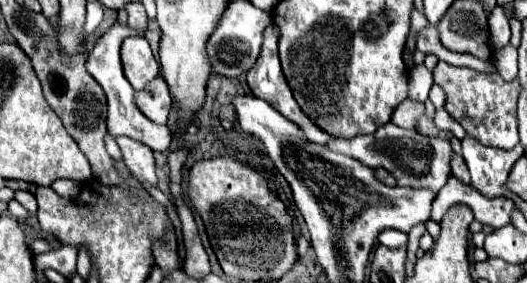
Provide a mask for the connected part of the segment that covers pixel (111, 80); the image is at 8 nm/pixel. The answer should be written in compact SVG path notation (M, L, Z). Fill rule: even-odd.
M114 23L94 45L92 53L86 57L86 71L100 83L100 87L104 89L106 93L106 99L108 99L108 133L116 139L118 135L126 135L144 145L148 145L152 151L166 151L170 141L172 141L172 133L166 125L156 125L152 123L148 117L144 117L138 107L134 105L134 89L130 87L128 79L124 77L124 71L122 71L122 63L120 63L120 45L122 45L122 39L130 37L130 35L136 35L142 31L138 29L132 29L132 27L124 27L120 23Z

